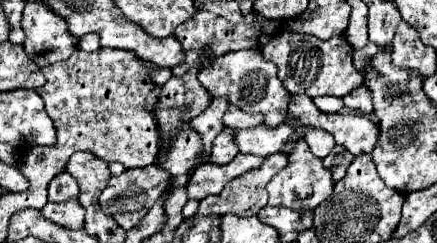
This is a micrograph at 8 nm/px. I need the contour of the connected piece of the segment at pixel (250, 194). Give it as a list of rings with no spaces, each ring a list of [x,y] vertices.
[[[279,152],[265,160],[265,166],[253,170],[251,174],[243,174],[243,178],[231,180],[219,196],[207,196],[199,204],[199,212],[193,218],[201,216],[255,216],[261,208],[267,206],[267,184],[269,180],[287,166],[287,154]]]

